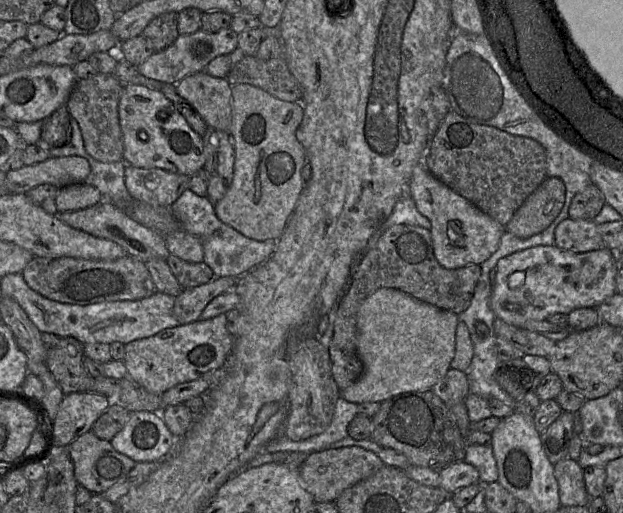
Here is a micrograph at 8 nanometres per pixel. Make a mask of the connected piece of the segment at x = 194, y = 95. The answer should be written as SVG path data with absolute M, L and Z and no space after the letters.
M206 72L190 74L175 85L178 95L192 105L208 127L219 129L230 134L232 123L231 87L226 78L213 77Z

